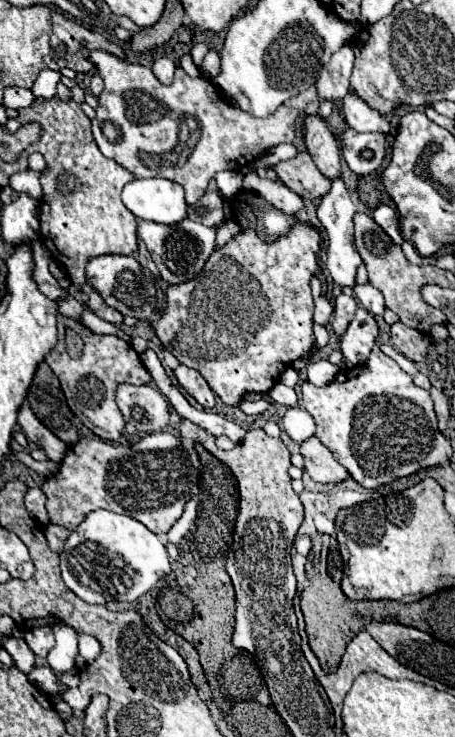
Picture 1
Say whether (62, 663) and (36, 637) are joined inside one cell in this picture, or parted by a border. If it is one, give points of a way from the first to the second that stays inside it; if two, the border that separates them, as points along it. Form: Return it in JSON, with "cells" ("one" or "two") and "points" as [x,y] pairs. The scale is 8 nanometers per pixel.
{"cells":"two","points":[[45,659],[47,657],[47,654],[53,649],[53,646],[56,644],[52,625]]}

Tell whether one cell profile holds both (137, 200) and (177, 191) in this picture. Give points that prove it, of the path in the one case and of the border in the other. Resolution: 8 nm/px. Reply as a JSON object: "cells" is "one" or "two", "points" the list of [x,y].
{"cells":"one","points":[[165,197]]}

